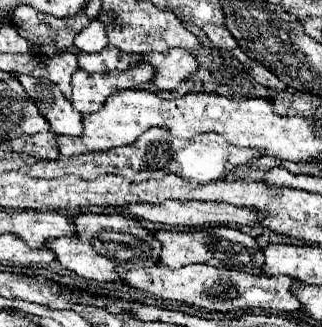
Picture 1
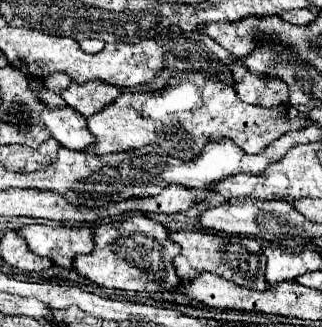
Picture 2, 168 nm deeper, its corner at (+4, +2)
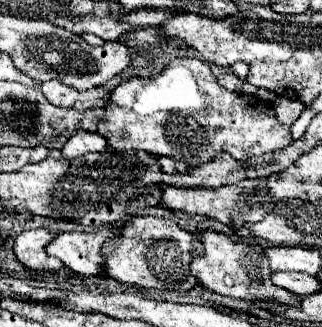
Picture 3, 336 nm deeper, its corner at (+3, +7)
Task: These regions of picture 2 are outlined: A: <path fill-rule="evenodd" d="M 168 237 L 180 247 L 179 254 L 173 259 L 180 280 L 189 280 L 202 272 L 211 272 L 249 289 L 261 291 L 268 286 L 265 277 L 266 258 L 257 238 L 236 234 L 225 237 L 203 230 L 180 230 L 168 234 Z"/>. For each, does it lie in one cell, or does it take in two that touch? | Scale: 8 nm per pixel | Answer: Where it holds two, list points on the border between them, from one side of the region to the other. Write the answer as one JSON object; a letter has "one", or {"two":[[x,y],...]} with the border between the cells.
{"A":"one"}

